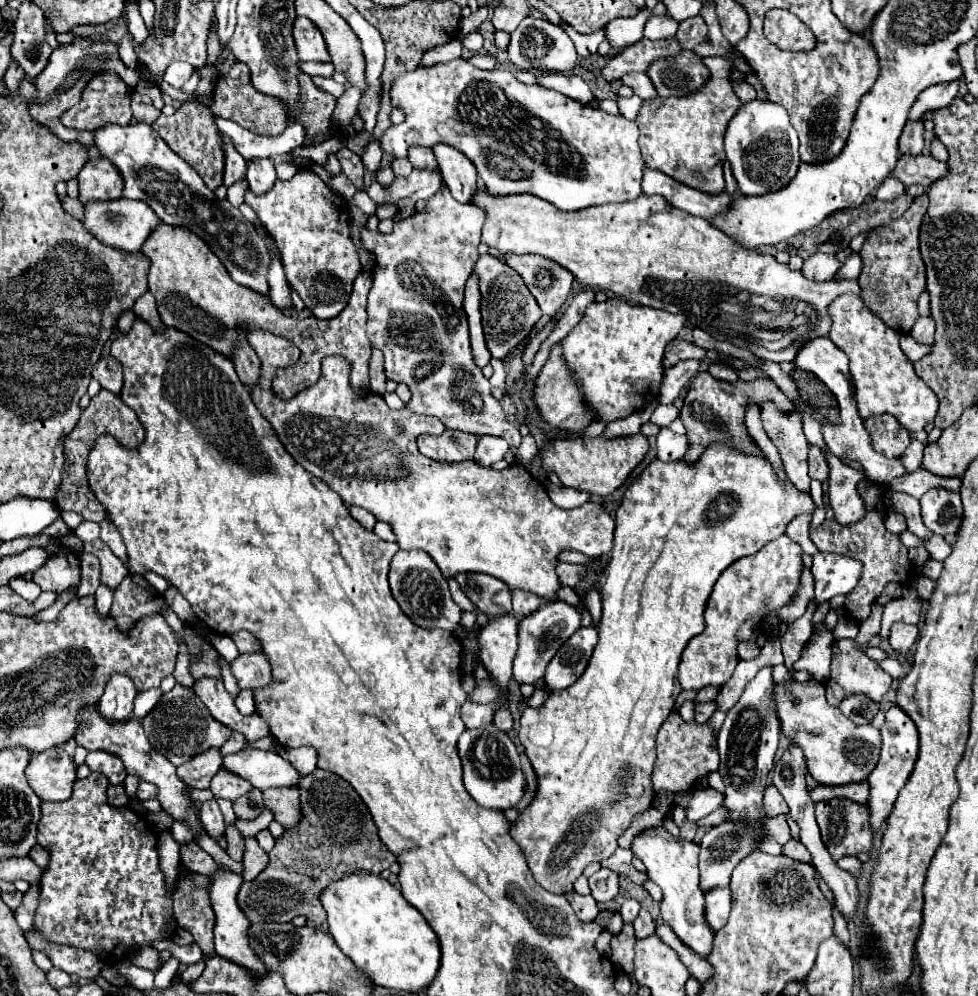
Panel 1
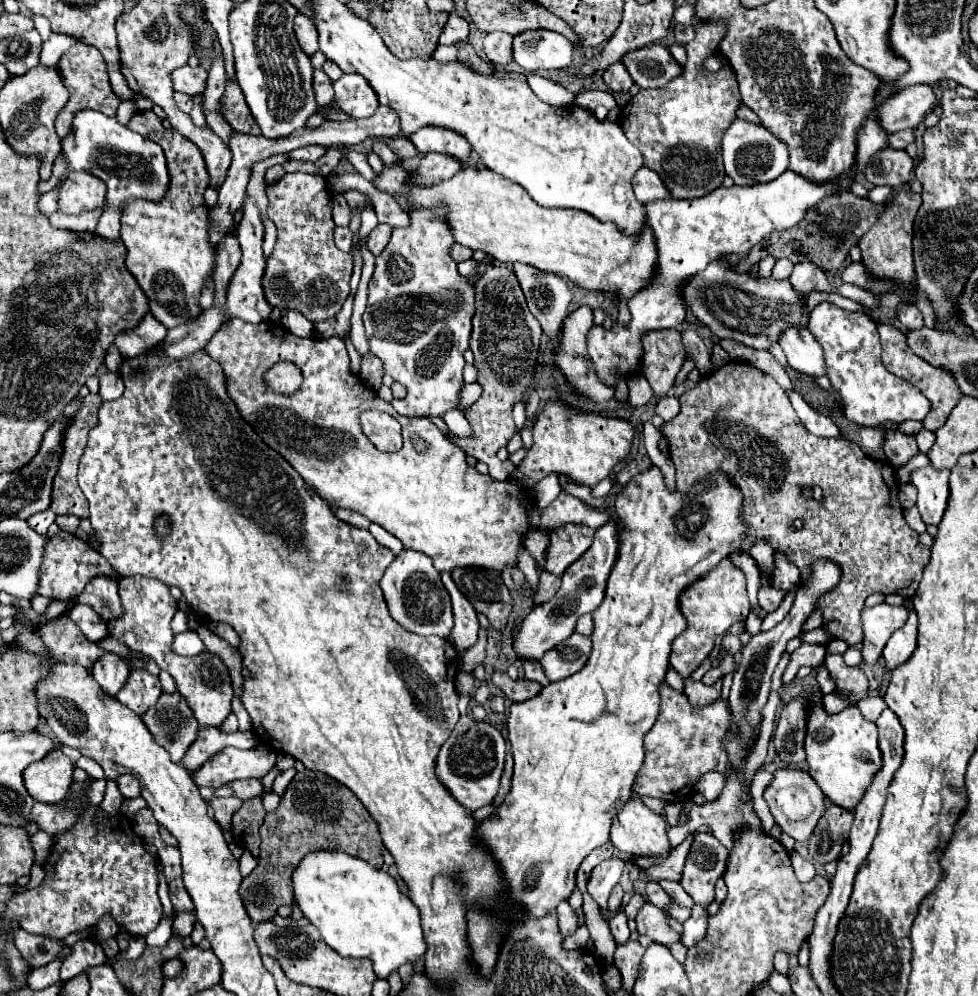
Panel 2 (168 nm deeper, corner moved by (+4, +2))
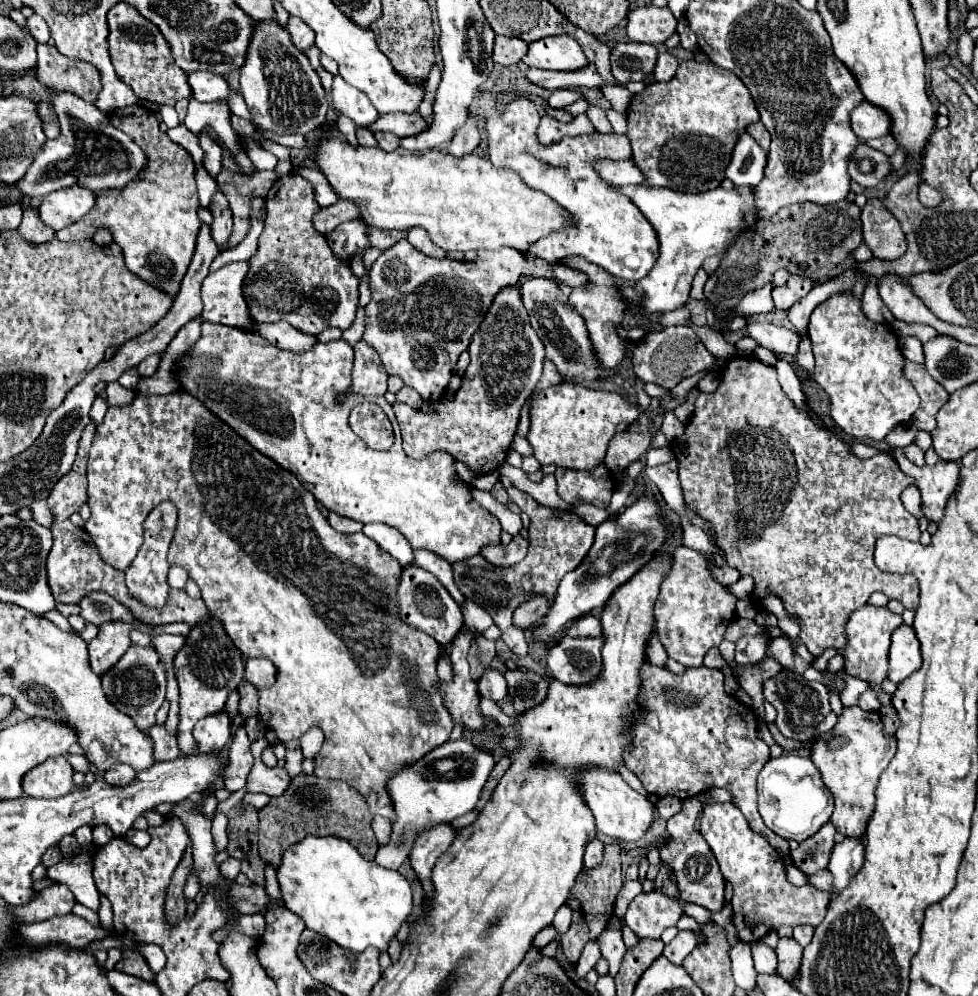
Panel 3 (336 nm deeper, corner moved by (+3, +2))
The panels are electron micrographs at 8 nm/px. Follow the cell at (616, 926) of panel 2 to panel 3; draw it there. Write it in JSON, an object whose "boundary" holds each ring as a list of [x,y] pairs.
{"boundary":[[[607,929],[597,937],[597,943],[601,947],[601,955],[609,961],[609,975],[615,977],[621,965],[621,957],[625,955],[625,943],[623,943],[621,931]]]}

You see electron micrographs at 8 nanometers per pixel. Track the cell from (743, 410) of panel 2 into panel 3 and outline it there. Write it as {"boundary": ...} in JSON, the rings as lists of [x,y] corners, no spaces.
{"boundary":[[[733,357],[725,363],[723,371],[721,371],[721,383],[717,387],[715,393],[699,393],[699,397],[695,399],[695,411],[685,427],[685,433],[679,439],[671,441],[671,451],[679,463],[679,481],[681,481],[681,489],[683,489],[683,497],[685,503],[697,511],[701,517],[709,519],[711,525],[717,531],[717,545],[725,551],[727,555],[727,565],[735,567],[741,575],[751,575],[755,579],[755,591],[753,597],[757,601],[761,601],[767,595],[777,595],[783,605],[785,611],[789,615],[797,615],[799,617],[799,625],[801,625],[801,633],[799,639],[801,643],[809,649],[809,653],[813,657],[821,657],[825,649],[835,647],[837,651],[843,651],[847,645],[847,633],[845,633],[845,623],[849,621],[849,615],[867,603],[869,595],[875,591],[885,593],[889,599],[897,599],[901,601],[905,607],[917,609],[917,601],[919,601],[919,583],[917,577],[913,575],[901,575],[901,573],[885,573],[881,569],[877,569],[877,565],[873,563],[873,549],[875,549],[875,541],[881,535],[897,535],[901,539],[909,539],[909,541],[919,541],[919,529],[917,529],[917,517],[911,515],[903,503],[899,501],[899,495],[905,487],[913,485],[913,481],[909,481],[909,477],[905,477],[905,473],[901,473],[899,465],[895,459],[891,459],[885,453],[877,453],[871,459],[859,459],[851,453],[849,445],[839,439],[833,431],[827,429],[819,429],[811,419],[807,419],[805,415],[801,415],[795,405],[787,399],[787,395],[783,393],[779,381],[777,381],[777,373],[775,367],[761,363],[755,357]]]}

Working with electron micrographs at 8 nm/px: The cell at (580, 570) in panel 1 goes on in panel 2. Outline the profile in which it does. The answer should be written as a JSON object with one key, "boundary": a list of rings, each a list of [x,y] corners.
{"boundary":[[[542,571],[542,573],[540,573],[538,589],[536,589],[536,593],[532,595],[534,605],[542,605],[542,603],[550,601],[550,599],[556,595],[558,589],[560,589],[560,577],[556,577],[556,575],[548,573],[548,571]]]}

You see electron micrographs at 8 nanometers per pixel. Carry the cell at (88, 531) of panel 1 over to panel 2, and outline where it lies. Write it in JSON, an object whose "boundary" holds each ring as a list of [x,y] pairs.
{"boundary":[[[60,515],[60,517],[56,517],[54,523],[56,523],[60,529],[66,529],[66,531],[74,533],[74,531],[78,529],[78,525],[80,525],[80,519],[78,519],[76,515]]]}

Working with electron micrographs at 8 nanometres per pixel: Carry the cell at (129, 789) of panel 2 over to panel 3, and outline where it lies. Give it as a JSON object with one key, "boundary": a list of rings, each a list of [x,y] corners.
{"boundary":[[[113,765],[107,773],[105,773],[105,781],[109,785],[129,785],[135,779],[135,771],[129,769],[129,765]]]}

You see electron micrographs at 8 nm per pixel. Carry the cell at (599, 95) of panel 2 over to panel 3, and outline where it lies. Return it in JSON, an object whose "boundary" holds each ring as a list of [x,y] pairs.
{"boundary":[[[557,89],[549,97],[549,105],[553,109],[559,109],[559,107],[565,107],[565,105],[575,103],[575,101],[581,101],[581,99],[585,99],[585,95],[579,93],[579,91],[573,91],[573,89]]]}

